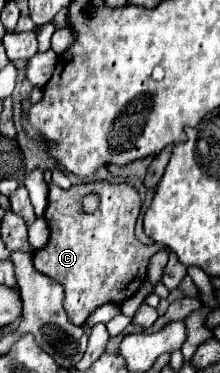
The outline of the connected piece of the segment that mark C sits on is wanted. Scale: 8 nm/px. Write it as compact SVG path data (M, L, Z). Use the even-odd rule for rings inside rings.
M50 183L50 193L48 193L48 209L46 209L46 221L50 227L50 241L44 249L34 253L34 267L56 279L64 287L64 309L68 313L68 319L74 325L82 325L86 317L100 305L114 303L120 305L128 297L132 297L140 285L146 281L146 267L148 259L160 251L162 247L146 247L134 237L134 225L140 213L140 197L134 187L130 185L110 185L110 183L92 183L92 185L78 185L68 191L62 191L58 185ZM96 193L100 197L100 205L94 213L86 213L82 207L82 201L86 195Z

